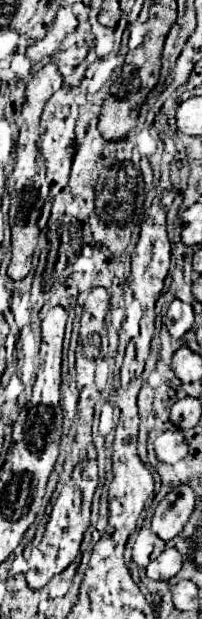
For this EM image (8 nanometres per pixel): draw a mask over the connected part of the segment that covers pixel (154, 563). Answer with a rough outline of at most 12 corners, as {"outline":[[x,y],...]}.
{"outline":[[167,548],[149,562],[151,580],[169,580],[181,570],[181,554]]}

